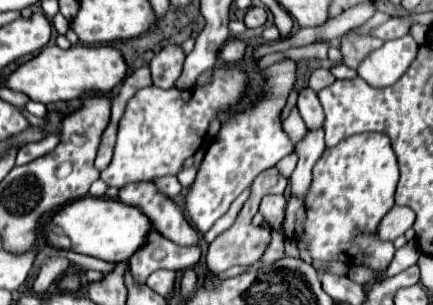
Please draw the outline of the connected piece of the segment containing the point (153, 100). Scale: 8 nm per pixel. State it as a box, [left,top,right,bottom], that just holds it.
[101,67,247,187]

